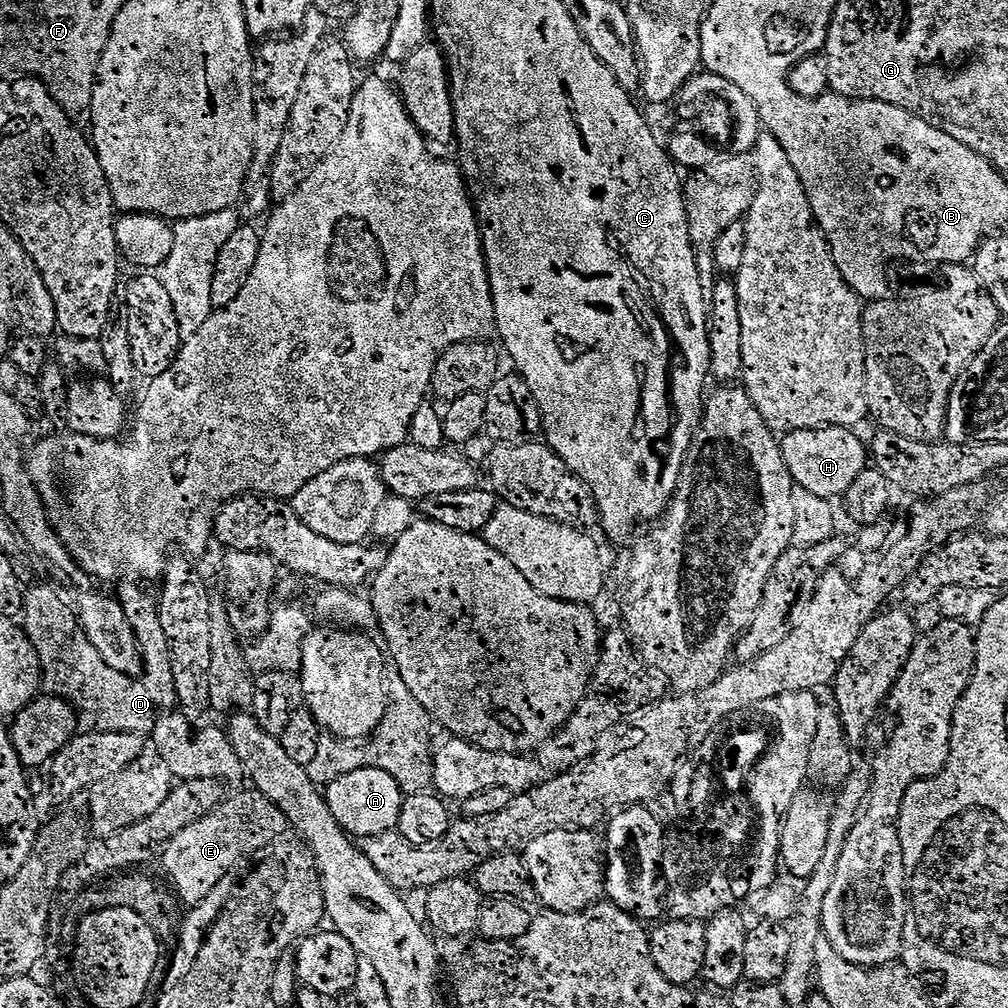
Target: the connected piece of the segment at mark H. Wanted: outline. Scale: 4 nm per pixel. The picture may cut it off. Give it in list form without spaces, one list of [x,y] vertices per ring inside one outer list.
[[[851,428],[795,429],[794,455],[802,486],[815,493],[845,495],[870,464],[870,452]]]

